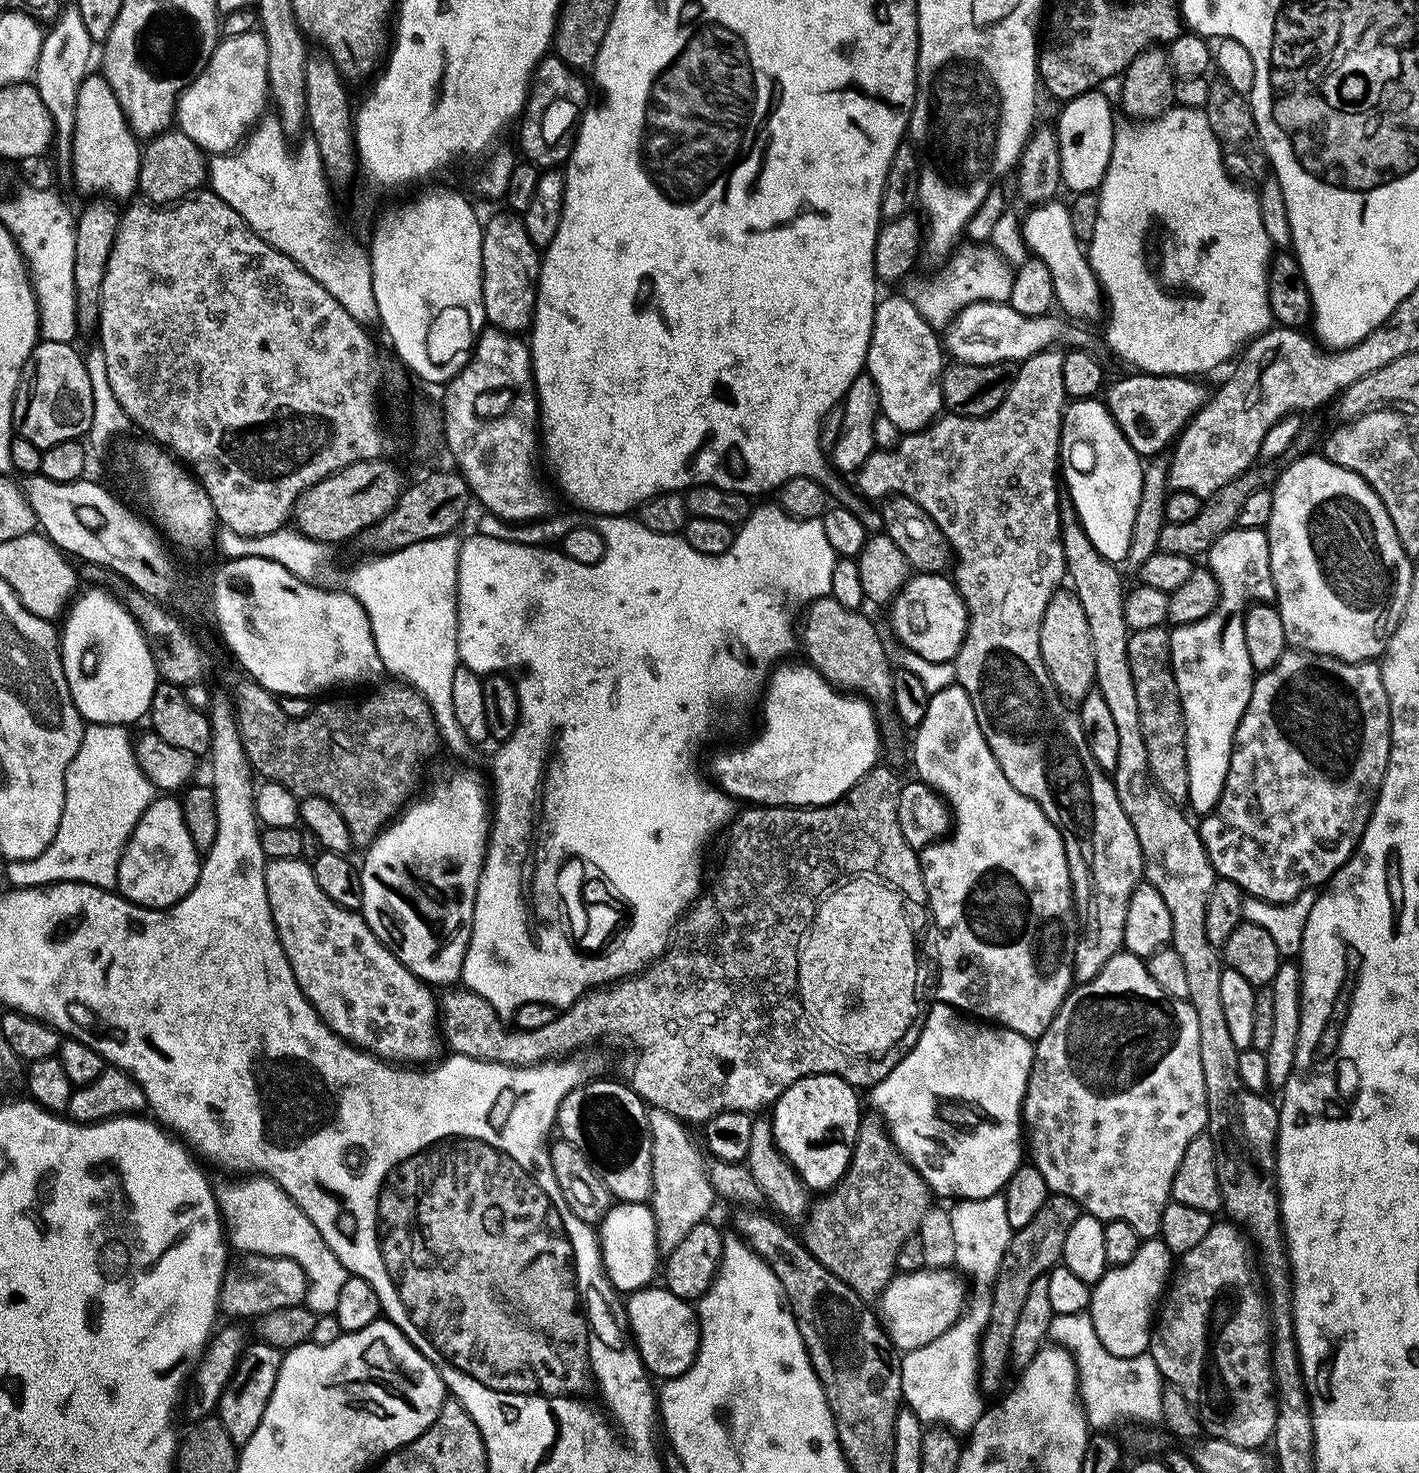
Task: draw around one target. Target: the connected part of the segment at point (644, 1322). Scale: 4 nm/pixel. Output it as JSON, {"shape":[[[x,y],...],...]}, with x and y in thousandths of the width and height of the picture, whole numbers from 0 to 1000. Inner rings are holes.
{"shape":[[[467,873],[447,876],[442,883],[443,902],[455,929],[467,937],[479,934],[486,928],[491,919],[493,912],[493,891],[486,883],[473,878]]]}

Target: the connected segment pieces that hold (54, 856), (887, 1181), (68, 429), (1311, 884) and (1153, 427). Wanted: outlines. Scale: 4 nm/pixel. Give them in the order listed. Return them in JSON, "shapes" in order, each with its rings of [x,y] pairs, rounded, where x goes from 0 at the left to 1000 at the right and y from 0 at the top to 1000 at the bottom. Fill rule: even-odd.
{"shapes":[[[[62,492],[60,494],[58,506],[55,506],[55,512],[52,512],[49,520],[45,524],[45,547],[41,566],[38,566],[38,572],[35,572],[35,574],[32,574],[27,582],[12,584],[5,587],[6,601],[8,603],[30,603],[44,597],[66,600],[77,604],[82,603],[85,580],[93,568],[94,561],[97,561],[100,553],[109,542],[108,534],[97,519],[94,502],[92,499],[90,500],[90,497],[91,495],[87,492]]],[[[617,756],[610,757],[606,761],[606,771],[603,772],[603,779],[600,780],[600,788],[598,790],[596,797],[588,807],[576,815],[578,815],[576,817],[574,815],[570,819],[566,829],[565,844],[572,853],[576,854],[576,857],[579,857],[582,862],[585,862],[585,865],[593,868],[593,870],[596,870],[599,876],[610,881],[619,881],[629,867],[632,866],[631,855],[636,843],[648,837],[650,827],[658,817],[654,803],[633,781],[626,766]]],[[[29,230],[14,253],[14,259],[11,263],[11,270],[8,274],[8,289],[13,298],[21,300],[27,305],[41,303],[41,300],[47,299],[56,299],[64,289],[64,282],[66,281],[64,259],[61,255],[59,242],[53,239],[53,236],[47,232],[35,232]]],[[[906,441],[896,453],[887,457],[882,462],[881,477],[872,490],[872,496],[870,498],[867,520],[864,525],[864,531],[857,547],[845,557],[844,564],[850,574],[850,580],[856,588],[858,595],[872,600],[879,608],[885,608],[896,614],[906,614],[915,607],[930,604],[939,597],[946,587],[955,578],[958,573],[958,567],[967,555],[970,542],[973,541],[973,534],[978,522],[978,515],[981,508],[981,485],[980,477],[977,471],[977,466],[974,463],[973,451],[970,448],[958,448],[949,449],[942,448],[939,445],[930,445],[927,443],[918,441]]],[[[797,255],[785,259],[781,267],[779,263],[777,272],[798,305],[805,311],[815,311],[820,308],[817,306],[820,303],[822,305],[831,297],[837,286],[851,274],[853,266],[845,261],[845,257],[839,255]]]]}

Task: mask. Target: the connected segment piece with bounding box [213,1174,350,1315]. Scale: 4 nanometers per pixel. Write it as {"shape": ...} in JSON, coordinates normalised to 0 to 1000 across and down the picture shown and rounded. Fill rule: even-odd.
{"shape":[[[183,797],[167,805],[165,802],[150,803],[152,817],[163,847],[171,852],[202,853],[210,857],[216,865],[217,874],[215,886],[223,893],[236,891],[239,876],[246,868],[243,860],[230,845],[224,834],[195,802]]]}

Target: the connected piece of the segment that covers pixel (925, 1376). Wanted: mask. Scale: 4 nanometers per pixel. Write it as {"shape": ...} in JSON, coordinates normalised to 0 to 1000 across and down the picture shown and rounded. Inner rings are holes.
{"shape":[[[702,810],[692,814],[684,814],[674,815],[672,820],[669,822],[670,832],[672,833],[673,860],[686,873],[684,874],[680,890],[677,891],[677,895],[671,900],[654,911],[653,914],[647,916],[638,919],[634,925],[634,930],[634,945],[638,954],[643,956],[646,962],[651,967],[665,967],[670,971],[675,974],[684,972],[689,965],[693,959],[695,958],[694,948],[690,942],[690,914],[691,909],[697,899],[698,887],[699,886],[699,872],[704,864],[705,855],[713,842],[714,834],[710,831],[709,817],[707,810]]]}

